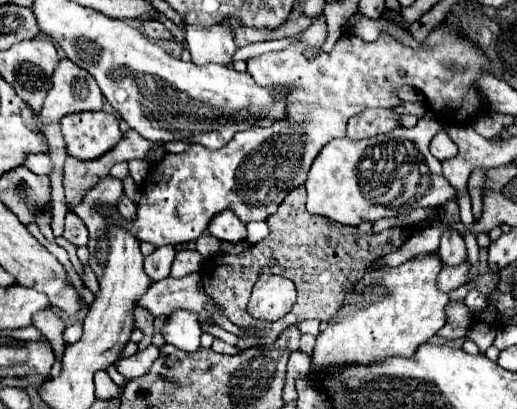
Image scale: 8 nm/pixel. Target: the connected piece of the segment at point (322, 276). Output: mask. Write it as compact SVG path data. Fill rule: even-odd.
M304 186L294 188L280 204L278 212L266 220L270 234L262 242L254 244L248 252L238 256L230 254L212 256L204 260L200 268L204 292L214 300L218 308L222 308L222 314L228 320L232 320L240 330L246 328L260 330L260 334L240 334L240 340L236 344L240 350L260 344L262 346L272 344L284 328L300 320L332 318L342 306L344 298L354 290L354 286L366 274L366 266L370 266L380 256L396 252L408 238L406 236L408 232L402 228L390 228L380 234L360 234L358 228L354 226L342 226L322 216L310 216L304 208L304 202L306 202L306 188ZM260 274L278 274L296 284L298 300L294 308L278 322L260 322L246 312L248 298Z

